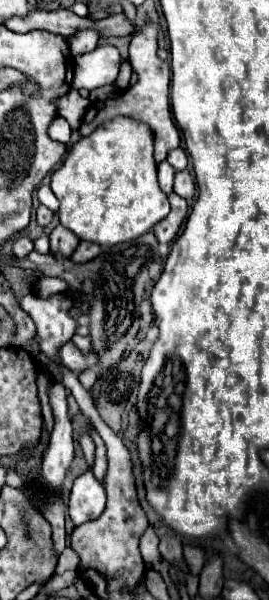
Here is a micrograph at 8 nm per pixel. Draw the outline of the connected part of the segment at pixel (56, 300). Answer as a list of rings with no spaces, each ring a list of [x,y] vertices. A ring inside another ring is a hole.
[[[31,293],[23,297],[19,303],[33,317],[37,325],[37,339],[41,353],[61,363],[57,359],[57,349],[75,335],[77,327],[77,319],[67,313],[73,301],[67,299],[65,295],[51,295],[47,299],[39,299]]]

